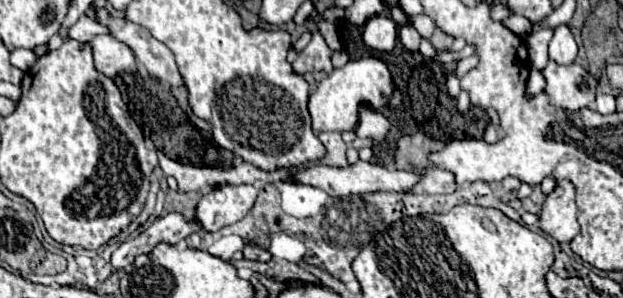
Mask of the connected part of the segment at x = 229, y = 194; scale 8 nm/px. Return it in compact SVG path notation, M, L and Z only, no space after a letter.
M221 185L207 193L197 205L195 217L205 231L217 231L231 223L241 221L257 199L253 185Z

